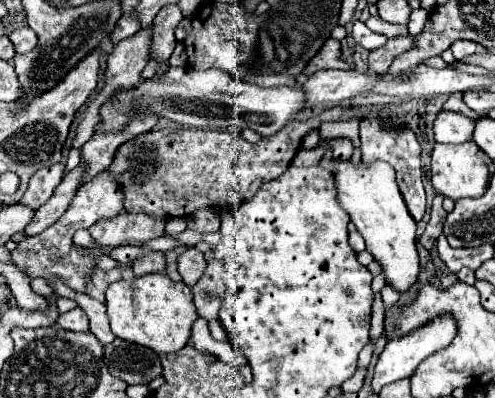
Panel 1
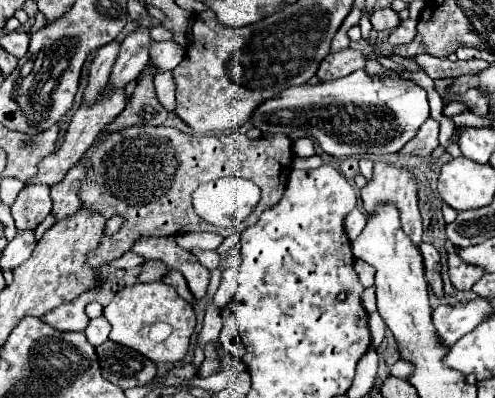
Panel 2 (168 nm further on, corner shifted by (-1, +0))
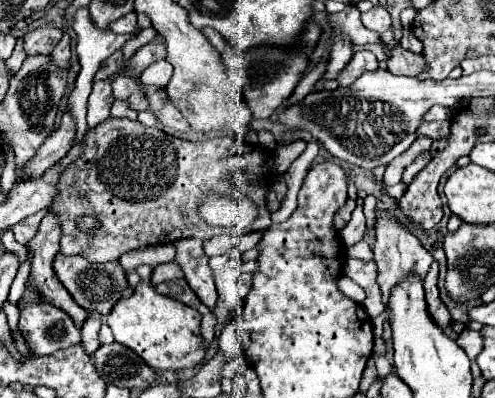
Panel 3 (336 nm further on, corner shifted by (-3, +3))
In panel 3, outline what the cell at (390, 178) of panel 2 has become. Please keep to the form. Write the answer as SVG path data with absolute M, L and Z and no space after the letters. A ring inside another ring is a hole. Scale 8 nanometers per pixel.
M389 212L385 216L377 216L377 224L375 224L375 236L377 236L377 244L373 248L375 254L375 264L377 264L377 284L381 288L383 294L383 304L387 310L387 294L391 294L391 288L397 286L403 278L415 274L421 280L427 276L431 264L433 264L433 256L421 246L421 242L393 216L389 216Z

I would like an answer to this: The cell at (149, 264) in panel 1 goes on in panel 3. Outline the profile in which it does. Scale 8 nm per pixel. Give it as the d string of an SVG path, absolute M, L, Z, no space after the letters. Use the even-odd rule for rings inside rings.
M171 262L171 264L159 264L159 266L153 270L151 282L153 282L153 284L159 284L159 282L175 280L175 278L183 278L183 272L181 272L181 268L179 268L175 262Z

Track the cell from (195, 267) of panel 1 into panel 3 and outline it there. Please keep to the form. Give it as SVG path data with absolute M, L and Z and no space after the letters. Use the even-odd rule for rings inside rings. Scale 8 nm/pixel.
M185 238L175 242L175 262L181 266L187 284L197 294L197 298L207 306L215 308L217 304L217 290L213 282L213 272L207 264L207 254L203 252L203 240Z

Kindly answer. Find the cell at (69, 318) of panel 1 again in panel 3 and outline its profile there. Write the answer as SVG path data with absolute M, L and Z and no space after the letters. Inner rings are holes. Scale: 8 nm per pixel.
M45 302L19 306L19 328L31 352L39 356L81 344L81 332L73 320L63 310Z

